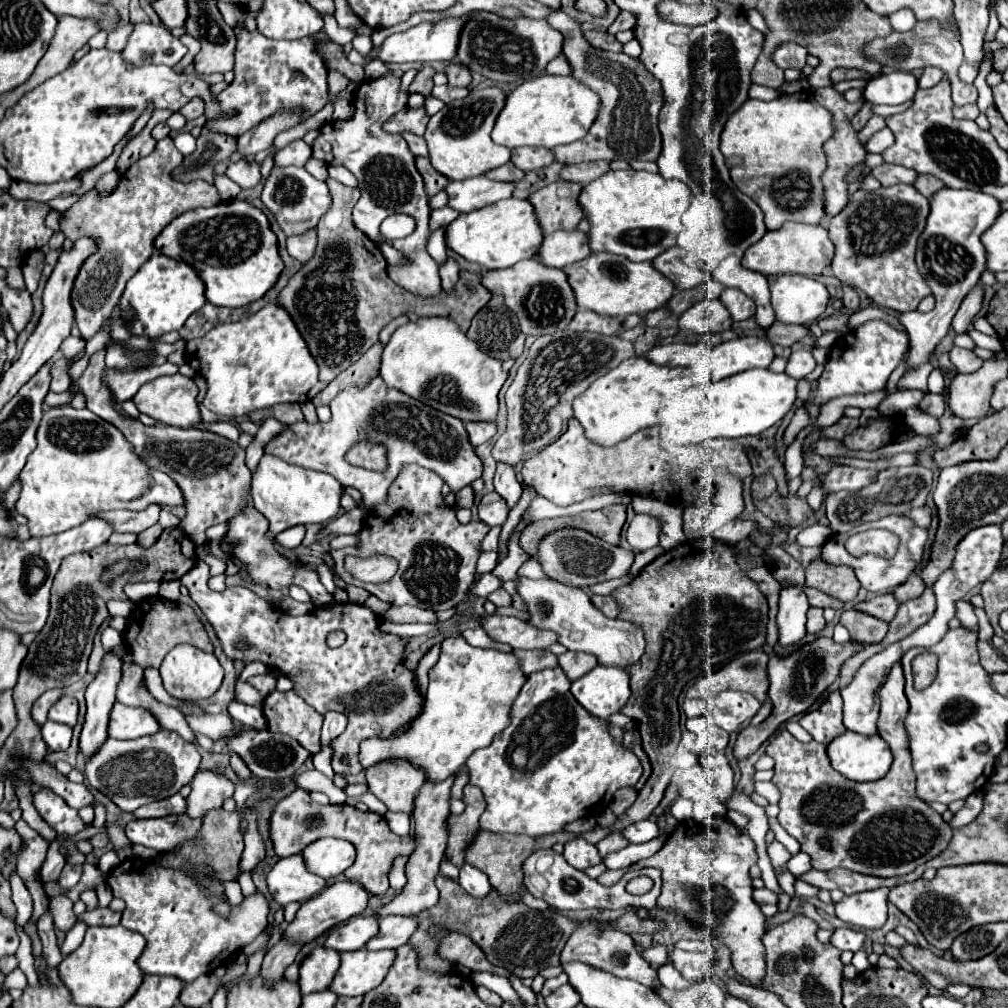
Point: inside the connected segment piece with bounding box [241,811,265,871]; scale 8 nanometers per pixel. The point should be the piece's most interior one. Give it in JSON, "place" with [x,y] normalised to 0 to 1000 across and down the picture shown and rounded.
{"place":[252,845]}

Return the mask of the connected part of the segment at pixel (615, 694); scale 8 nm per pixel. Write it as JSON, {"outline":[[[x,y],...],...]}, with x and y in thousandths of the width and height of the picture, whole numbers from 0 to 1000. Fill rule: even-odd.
{"outline":[[[592,660],[588,666],[568,676],[566,688],[586,709],[602,713],[614,707],[626,689],[624,670],[614,662]]]}

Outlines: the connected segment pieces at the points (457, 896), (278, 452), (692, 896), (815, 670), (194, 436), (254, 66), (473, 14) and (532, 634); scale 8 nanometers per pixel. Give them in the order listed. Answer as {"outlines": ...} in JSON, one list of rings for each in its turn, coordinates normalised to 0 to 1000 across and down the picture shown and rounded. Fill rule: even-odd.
{"outlines":[[[[438,866],[432,870],[432,878],[438,886],[436,896],[428,902],[418,904],[418,908],[414,908],[416,924],[412,924],[412,928],[406,932],[406,938],[412,941],[412,945],[416,949],[416,961],[436,963],[436,965],[447,963],[447,957],[434,947],[434,939],[432,939],[430,932],[424,928],[424,922],[428,918],[438,918],[438,920],[441,920],[441,924],[455,924],[455,926],[467,930],[481,943],[481,949],[485,949],[485,955],[505,961],[515,971],[521,971],[521,969],[529,971],[537,961],[555,957],[557,939],[563,934],[563,928],[566,926],[564,910],[561,910],[549,902],[533,906],[531,902],[523,900],[517,894],[503,896],[491,882],[487,882],[481,892],[469,890],[463,884],[459,884],[459,880],[451,872],[445,872]]],[[[376,370],[366,376],[362,384],[348,382],[340,386],[326,400],[326,404],[328,418],[297,418],[283,422],[281,428],[263,441],[261,447],[281,457],[287,457],[289,461],[301,461],[305,465],[328,469],[340,481],[356,485],[362,493],[362,505],[366,507],[384,497],[386,483],[394,475],[400,459],[412,459],[416,463],[432,467],[446,483],[446,489],[440,493],[441,499],[446,502],[452,496],[452,489],[461,481],[467,481],[479,469],[477,455],[463,439],[463,428],[459,424],[459,418],[432,408],[394,386],[386,386]],[[360,436],[380,441],[384,445],[386,459],[382,467],[366,467],[342,457],[342,449]]],[[[713,813],[713,822],[686,822],[674,818],[662,832],[656,844],[644,852],[628,857],[628,862],[652,860],[656,864],[658,882],[652,892],[652,900],[670,902],[689,916],[703,918],[713,934],[717,934],[727,943],[729,963],[743,971],[749,979],[755,979],[759,967],[757,951],[757,906],[747,894],[747,878],[743,872],[743,860],[751,856],[749,836],[745,830],[729,820],[721,813]]],[[[811,632],[809,636],[795,640],[793,644],[789,644],[785,650],[781,652],[773,652],[769,648],[763,648],[763,693],[767,697],[767,705],[765,709],[751,721],[739,721],[729,737],[729,751],[737,753],[743,751],[745,747],[749,747],[753,743],[755,737],[759,737],[771,723],[775,717],[779,717],[781,713],[785,713],[787,709],[795,709],[799,705],[803,705],[807,701],[807,697],[824,682],[824,678],[832,672],[834,660],[846,652],[848,648],[852,648],[856,642],[860,642],[858,638],[850,638],[850,636],[838,636],[838,638],[828,638],[824,632]]],[[[105,346],[93,350],[88,358],[86,368],[76,378],[84,392],[86,406],[92,408],[94,412],[98,412],[100,416],[108,418],[110,422],[114,422],[118,428],[122,428],[122,432],[132,439],[134,449],[138,449],[138,453],[148,463],[154,463],[154,465],[170,471],[178,479],[182,491],[186,493],[186,501],[184,501],[186,513],[178,519],[178,523],[186,529],[186,533],[193,541],[205,539],[203,527],[209,521],[223,519],[223,517],[231,515],[233,511],[237,511],[245,503],[245,495],[249,489],[249,467],[243,461],[243,447],[235,439],[231,439],[219,432],[213,432],[209,428],[180,426],[180,424],[168,424],[168,422],[144,424],[138,416],[122,414],[112,404],[114,394],[112,394],[110,386],[106,384],[106,380],[102,378],[104,366],[106,366],[104,352]]],[[[241,27],[235,29],[235,51],[233,51],[233,78],[231,82],[217,92],[219,98],[219,106],[221,108],[235,108],[233,116],[227,118],[219,118],[219,120],[209,120],[203,122],[203,126],[209,126],[211,130],[217,132],[225,132],[229,136],[237,136],[243,130],[251,128],[253,124],[257,124],[259,120],[263,120],[265,116],[277,112],[279,108],[285,110],[299,110],[299,118],[307,118],[309,114],[313,114],[316,108],[320,108],[326,100],[326,88],[324,88],[324,68],[320,59],[316,57],[314,49],[311,43],[307,43],[307,39],[297,39],[297,41],[269,41],[261,35],[257,35],[255,31],[247,33]]],[[[465,11],[463,23],[457,29],[453,59],[467,70],[473,70],[489,82],[515,84],[527,76],[533,76],[547,59],[557,53],[559,35],[545,27],[543,21],[527,19],[501,19],[487,11]]],[[[485,610],[483,614],[477,616],[477,622],[483,626],[487,634],[505,638],[509,644],[523,644],[523,642],[541,644],[543,640],[553,638],[547,626],[531,626],[531,622],[513,612]]]]}

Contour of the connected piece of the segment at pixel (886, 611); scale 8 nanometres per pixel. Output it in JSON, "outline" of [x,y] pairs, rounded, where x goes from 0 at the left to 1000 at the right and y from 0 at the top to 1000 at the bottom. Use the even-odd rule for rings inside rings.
{"outline":[[[878,588],[878,590],[866,592],[864,596],[850,598],[848,604],[858,606],[858,608],[862,608],[862,610],[868,610],[870,614],[884,616],[884,614],[886,614],[886,608],[890,608],[890,604],[892,604],[892,596],[888,594],[886,588]]]}

